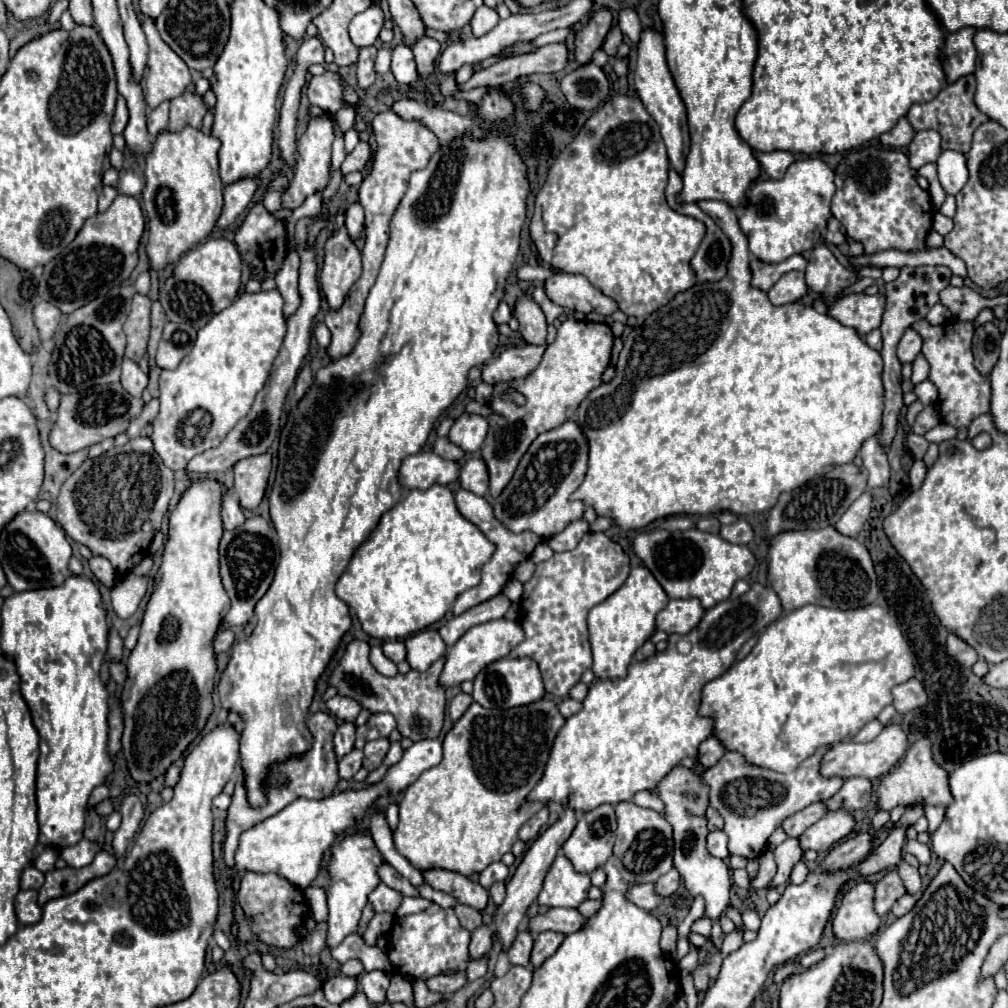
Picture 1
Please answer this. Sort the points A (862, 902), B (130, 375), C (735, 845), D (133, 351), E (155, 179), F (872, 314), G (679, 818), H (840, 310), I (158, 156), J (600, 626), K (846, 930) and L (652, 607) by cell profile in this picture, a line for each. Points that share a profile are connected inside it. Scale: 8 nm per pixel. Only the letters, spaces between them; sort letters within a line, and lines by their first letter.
A K
B
C
D
E I
F H
G
J L

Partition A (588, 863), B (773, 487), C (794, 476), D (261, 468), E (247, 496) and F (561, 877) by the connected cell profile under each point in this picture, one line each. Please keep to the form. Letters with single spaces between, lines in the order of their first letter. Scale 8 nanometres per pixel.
A
B C
D E
F

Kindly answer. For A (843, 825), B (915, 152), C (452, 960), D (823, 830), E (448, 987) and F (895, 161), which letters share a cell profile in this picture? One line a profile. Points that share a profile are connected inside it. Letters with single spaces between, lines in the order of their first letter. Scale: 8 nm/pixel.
A D
B
C
E
F

